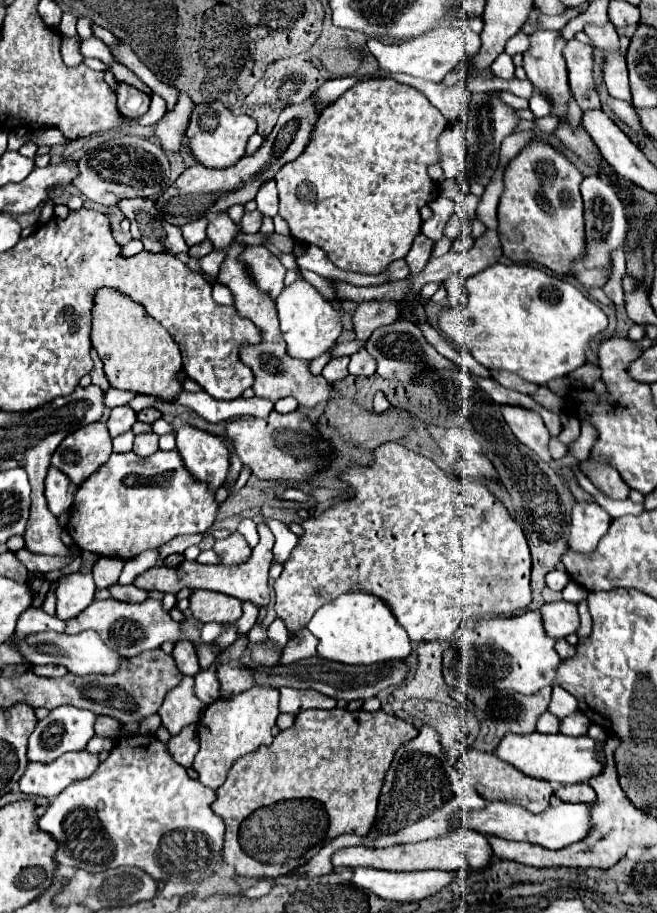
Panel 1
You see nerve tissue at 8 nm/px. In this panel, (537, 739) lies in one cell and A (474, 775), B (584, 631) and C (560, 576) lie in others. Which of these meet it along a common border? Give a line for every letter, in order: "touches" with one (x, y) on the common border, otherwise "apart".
A: touches (522, 771)
B: apart
C: apart

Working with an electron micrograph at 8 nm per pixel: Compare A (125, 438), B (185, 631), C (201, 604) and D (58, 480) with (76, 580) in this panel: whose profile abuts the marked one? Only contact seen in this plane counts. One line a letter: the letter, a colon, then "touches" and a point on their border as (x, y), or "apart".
A: apart
B: touches (81, 612)
C: apart
D: apart

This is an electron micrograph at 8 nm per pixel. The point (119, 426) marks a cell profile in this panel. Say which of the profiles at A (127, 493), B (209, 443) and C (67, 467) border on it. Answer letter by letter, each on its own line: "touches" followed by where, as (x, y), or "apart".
A: apart
B: apart
C: touches (108, 430)

